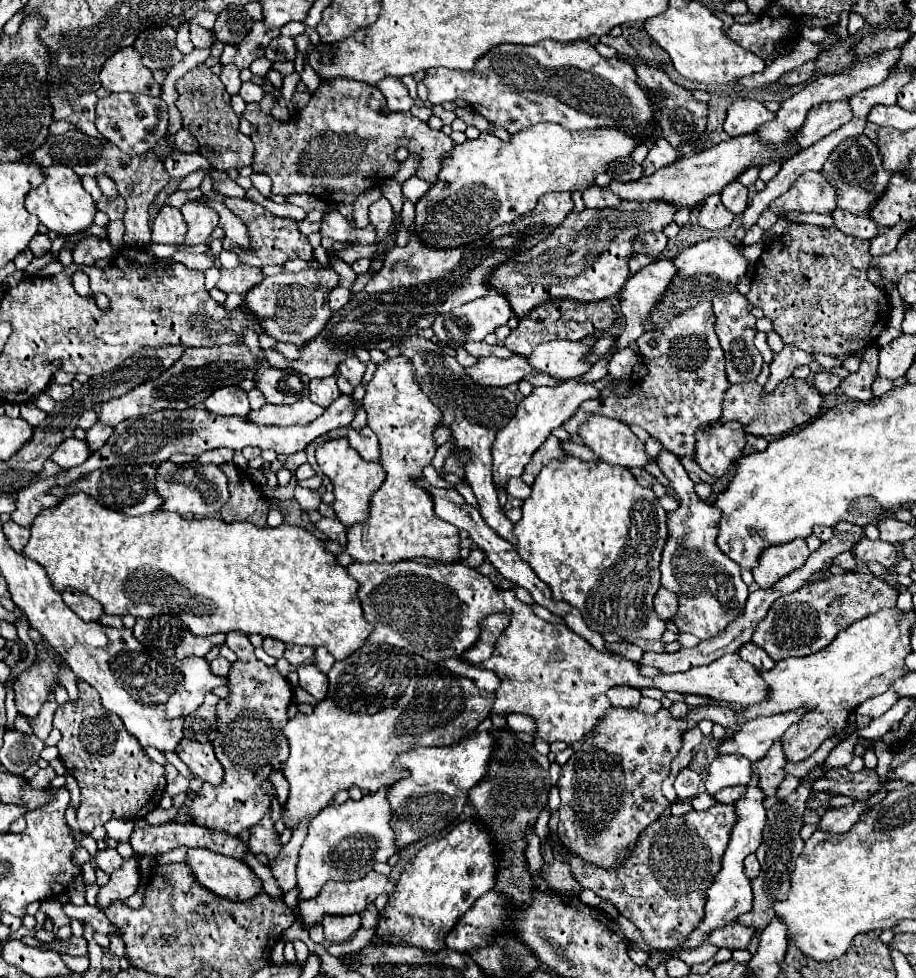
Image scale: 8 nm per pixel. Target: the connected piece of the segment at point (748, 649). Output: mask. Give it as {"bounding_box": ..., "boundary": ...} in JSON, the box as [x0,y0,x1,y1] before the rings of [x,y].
{"bounding_box":[739,643,775,671],"boundary":[[[745,643],[739,649],[739,655],[741,655],[743,661],[749,661],[759,671],[769,671],[769,669],[775,667],[775,661],[761,647],[757,647],[755,643]]]}

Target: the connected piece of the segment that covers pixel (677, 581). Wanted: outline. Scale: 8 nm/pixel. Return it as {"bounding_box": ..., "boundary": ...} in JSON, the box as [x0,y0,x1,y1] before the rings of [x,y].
{"bounding_box":[657,449,749,641],"boundary":[[[661,449],[657,455],[657,465],[663,471],[663,475],[671,481],[671,487],[679,497],[679,509],[667,515],[669,539],[665,543],[663,559],[659,565],[661,585],[667,591],[673,591],[679,599],[679,611],[673,617],[677,629],[681,633],[689,631],[691,635],[705,641],[725,631],[725,627],[731,621],[743,615],[749,591],[741,579],[737,563],[723,555],[715,545],[721,511],[695,495],[693,481],[687,475],[681,461],[677,459],[677,455]]]}

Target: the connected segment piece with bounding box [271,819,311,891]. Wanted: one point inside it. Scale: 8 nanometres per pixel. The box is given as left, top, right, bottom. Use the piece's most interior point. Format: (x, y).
(284, 869)

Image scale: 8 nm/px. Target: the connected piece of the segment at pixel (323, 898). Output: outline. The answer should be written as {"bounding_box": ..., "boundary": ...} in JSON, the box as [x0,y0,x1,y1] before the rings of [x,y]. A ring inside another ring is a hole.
{"bounding_box":[299,871,395,929],"boundary":[[[371,871],[369,875],[351,881],[351,883],[341,883],[341,881],[329,881],[325,883],[325,887],[321,889],[321,893],[313,899],[301,901],[299,903],[299,913],[303,919],[303,925],[309,929],[311,925],[319,923],[323,919],[323,915],[351,915],[351,913],[361,913],[367,905],[371,905],[379,895],[391,895],[395,887],[395,881],[391,881],[387,875],[381,875],[377,871]]]}

